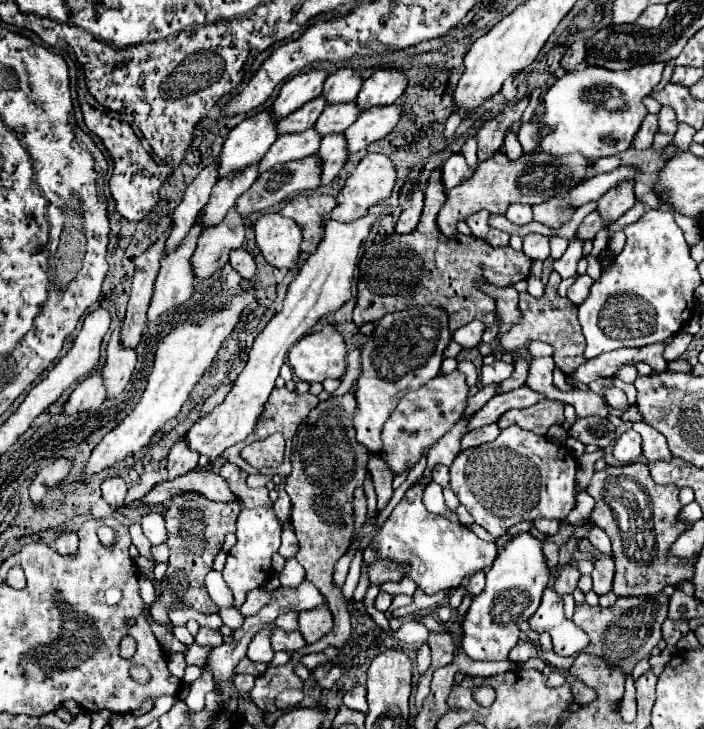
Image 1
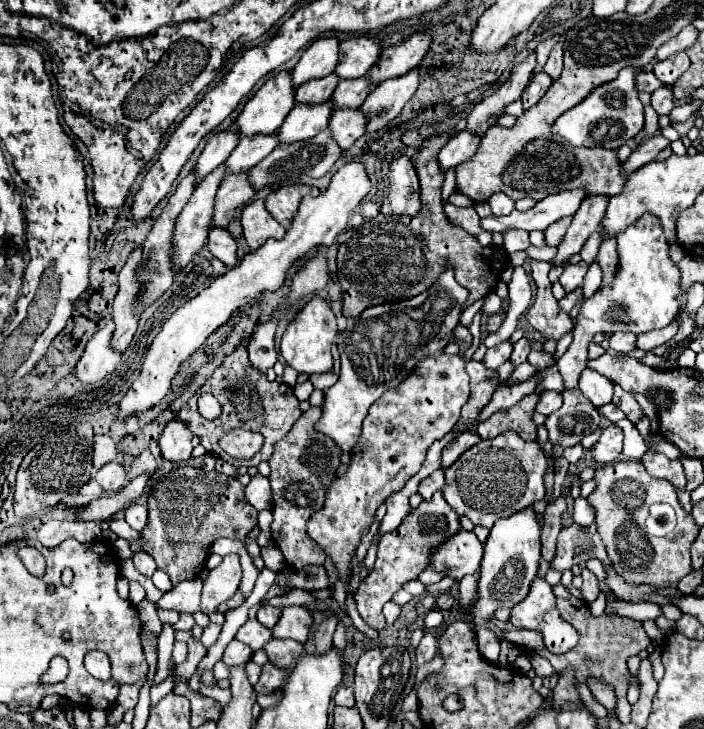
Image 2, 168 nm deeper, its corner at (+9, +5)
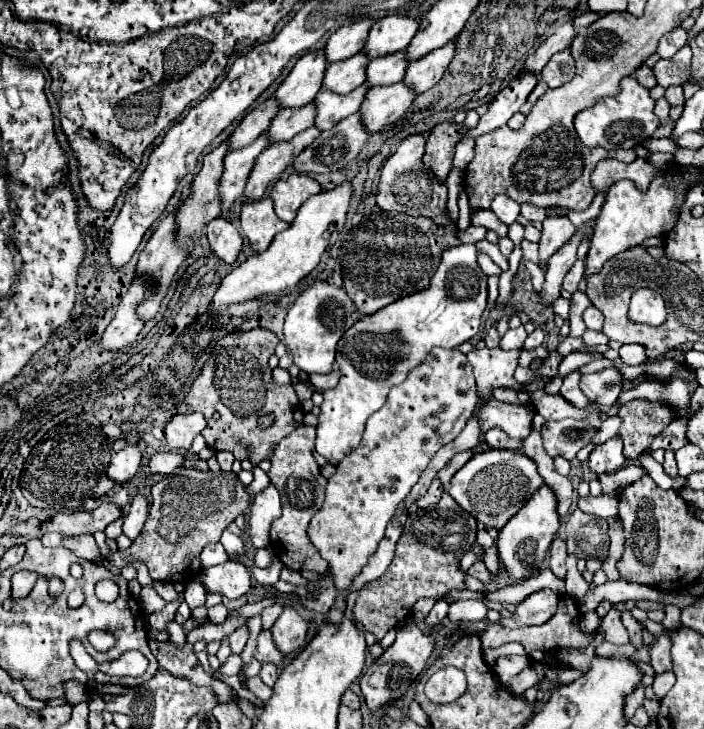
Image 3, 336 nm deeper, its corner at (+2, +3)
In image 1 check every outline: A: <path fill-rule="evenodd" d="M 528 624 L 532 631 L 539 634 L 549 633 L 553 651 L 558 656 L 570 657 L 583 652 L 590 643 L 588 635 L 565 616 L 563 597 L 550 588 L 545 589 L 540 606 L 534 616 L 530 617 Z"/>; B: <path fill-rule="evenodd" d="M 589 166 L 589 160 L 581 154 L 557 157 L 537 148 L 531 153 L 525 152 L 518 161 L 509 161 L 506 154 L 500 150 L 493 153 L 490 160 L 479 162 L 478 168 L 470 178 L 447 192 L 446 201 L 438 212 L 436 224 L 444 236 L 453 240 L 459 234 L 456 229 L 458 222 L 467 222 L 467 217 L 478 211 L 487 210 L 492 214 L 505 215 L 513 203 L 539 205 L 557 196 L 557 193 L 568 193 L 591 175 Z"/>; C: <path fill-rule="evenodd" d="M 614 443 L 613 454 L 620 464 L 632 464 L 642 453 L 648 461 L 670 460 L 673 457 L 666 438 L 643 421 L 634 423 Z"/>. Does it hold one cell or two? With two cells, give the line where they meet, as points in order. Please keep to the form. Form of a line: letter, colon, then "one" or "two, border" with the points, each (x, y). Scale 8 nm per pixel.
A: one
B: one
C: two, border (631, 429), (633, 428), (640, 435), (643, 452)

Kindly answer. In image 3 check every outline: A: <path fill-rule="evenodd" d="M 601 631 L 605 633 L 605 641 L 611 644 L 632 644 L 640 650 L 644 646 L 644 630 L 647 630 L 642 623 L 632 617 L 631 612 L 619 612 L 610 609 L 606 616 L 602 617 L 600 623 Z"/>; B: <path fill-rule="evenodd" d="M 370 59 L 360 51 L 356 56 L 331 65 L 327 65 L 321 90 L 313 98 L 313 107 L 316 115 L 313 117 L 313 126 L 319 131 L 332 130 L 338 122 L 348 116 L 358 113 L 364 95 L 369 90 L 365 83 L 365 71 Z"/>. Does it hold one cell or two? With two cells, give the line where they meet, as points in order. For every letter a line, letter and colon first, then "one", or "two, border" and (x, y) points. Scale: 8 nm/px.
A: two, border (622, 613), (621, 622), (628, 633), (629, 642)
B: two, border (365, 83), (361, 83), (343, 94), (333, 93), (328, 89), (321, 89)

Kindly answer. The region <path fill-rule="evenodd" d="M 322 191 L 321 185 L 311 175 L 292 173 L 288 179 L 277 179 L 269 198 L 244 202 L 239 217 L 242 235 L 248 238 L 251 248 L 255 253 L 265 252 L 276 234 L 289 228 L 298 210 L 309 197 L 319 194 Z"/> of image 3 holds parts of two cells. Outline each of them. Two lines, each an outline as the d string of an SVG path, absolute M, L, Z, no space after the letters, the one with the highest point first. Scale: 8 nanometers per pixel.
M292 173L288 179L275 181L270 197L278 218L292 223L300 206L320 191L321 185L311 175Z
M271 197L244 202L239 222L255 253L265 252L274 236L289 228L289 223L278 218Z

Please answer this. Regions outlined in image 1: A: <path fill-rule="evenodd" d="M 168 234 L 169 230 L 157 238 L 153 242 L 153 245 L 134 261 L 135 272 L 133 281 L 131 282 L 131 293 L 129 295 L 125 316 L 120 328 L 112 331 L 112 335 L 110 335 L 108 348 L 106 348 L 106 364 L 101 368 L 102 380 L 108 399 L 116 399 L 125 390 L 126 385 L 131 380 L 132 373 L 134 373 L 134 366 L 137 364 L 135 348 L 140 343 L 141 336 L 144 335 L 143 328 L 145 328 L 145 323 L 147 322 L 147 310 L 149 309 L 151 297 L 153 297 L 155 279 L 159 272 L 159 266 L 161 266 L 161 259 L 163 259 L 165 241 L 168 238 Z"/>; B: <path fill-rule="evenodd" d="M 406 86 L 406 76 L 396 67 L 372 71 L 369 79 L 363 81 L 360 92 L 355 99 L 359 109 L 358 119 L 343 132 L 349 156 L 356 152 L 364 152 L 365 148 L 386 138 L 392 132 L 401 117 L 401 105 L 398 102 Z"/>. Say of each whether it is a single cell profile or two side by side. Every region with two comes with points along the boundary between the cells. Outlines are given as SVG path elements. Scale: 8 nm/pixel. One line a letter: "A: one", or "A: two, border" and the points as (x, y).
A: two, border (119, 328), (119, 341), (125, 347), (134, 349)
B: two, border (397, 103), (377, 105), (359, 112)

